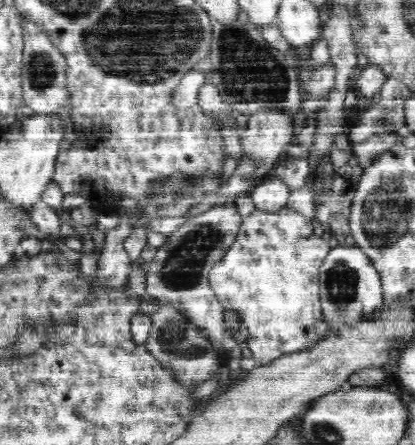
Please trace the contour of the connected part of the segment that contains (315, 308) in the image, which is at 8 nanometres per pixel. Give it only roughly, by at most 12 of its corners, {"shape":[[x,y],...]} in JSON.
{"shape":[[282,207],[209,271],[258,364],[323,342],[331,245]]}

